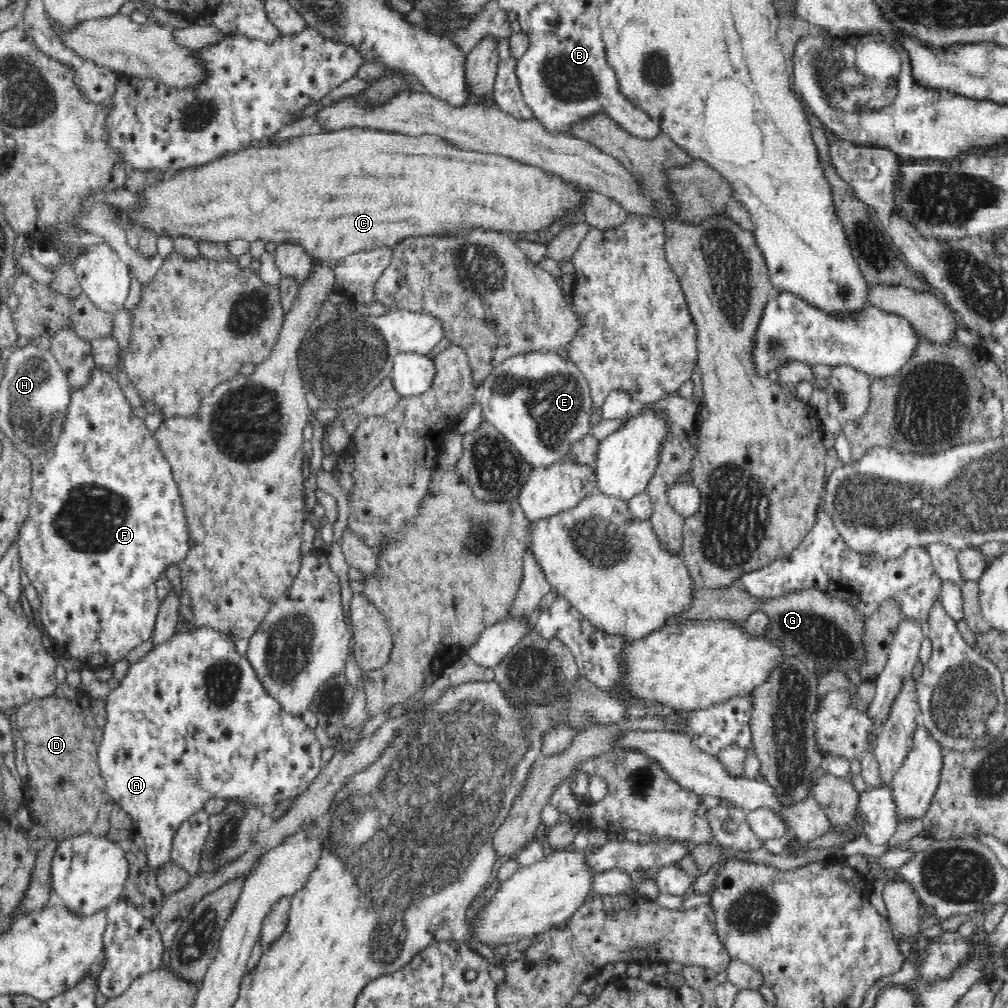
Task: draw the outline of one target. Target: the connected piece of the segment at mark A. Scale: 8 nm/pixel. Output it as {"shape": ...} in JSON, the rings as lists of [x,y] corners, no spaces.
{"shape":[[[212,627],[195,628],[189,633],[180,633],[163,643],[154,644],[149,653],[144,654],[138,662],[129,665],[126,676],[120,680],[120,685],[108,694],[105,707],[107,719],[103,728],[103,735],[98,750],[99,771],[102,772],[106,784],[107,794],[137,825],[137,831],[144,838],[148,869],[154,874],[162,871],[163,866],[170,863],[173,836],[181,822],[205,809],[205,803],[212,798],[230,799],[240,798],[250,804],[258,804],[265,808],[275,806],[282,799],[293,800],[314,783],[322,771],[322,746],[319,744],[315,732],[308,728],[301,716],[286,712],[282,703],[266,691],[262,681],[248,657],[236,652],[234,641],[222,631]]]}

